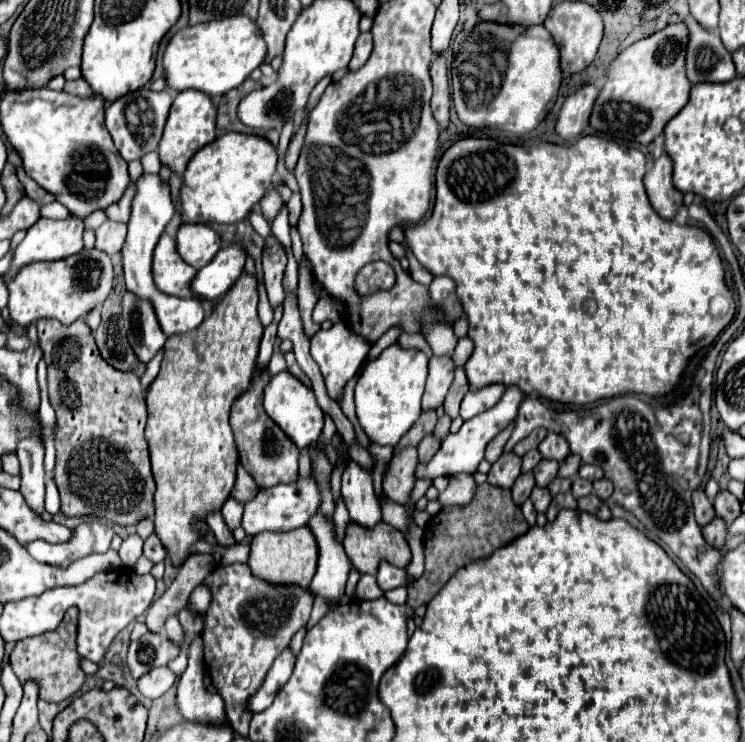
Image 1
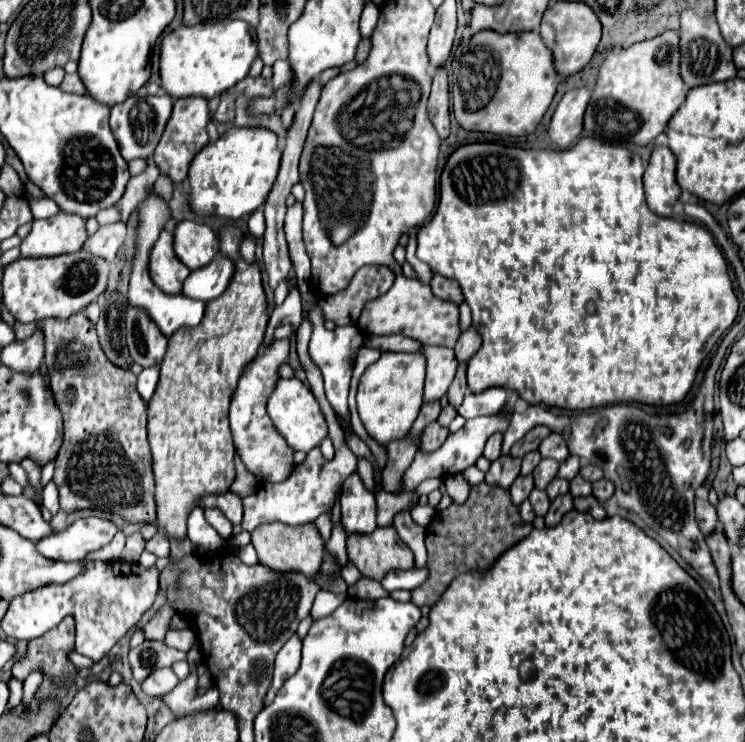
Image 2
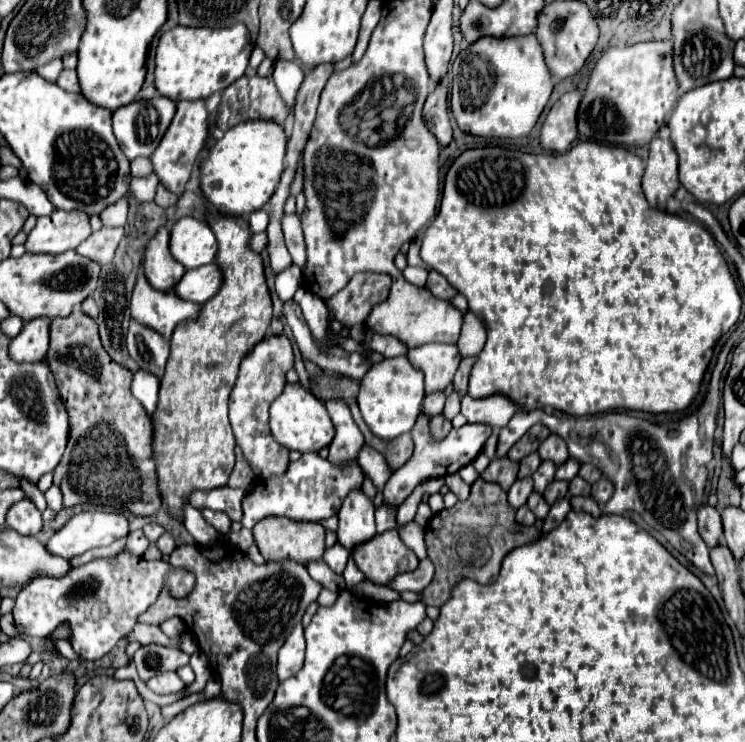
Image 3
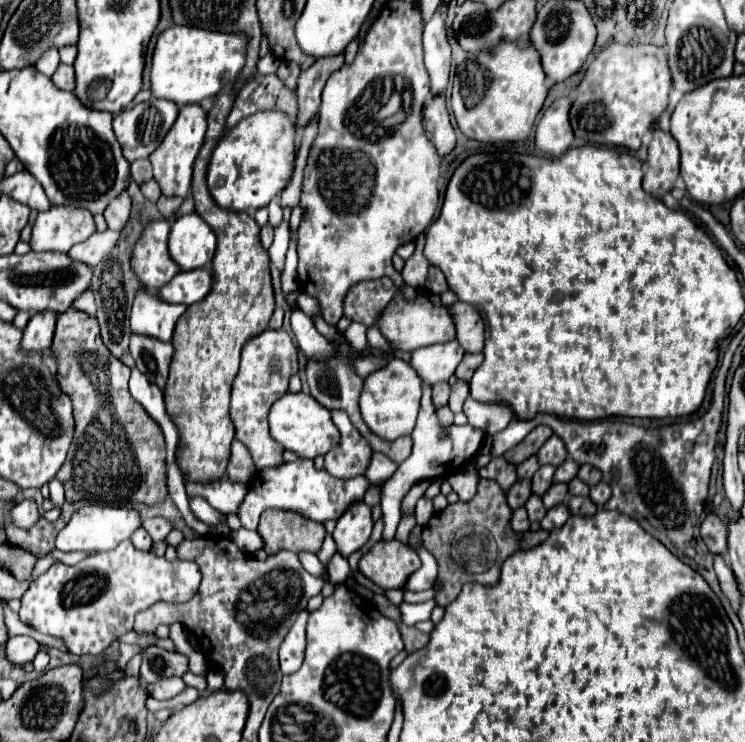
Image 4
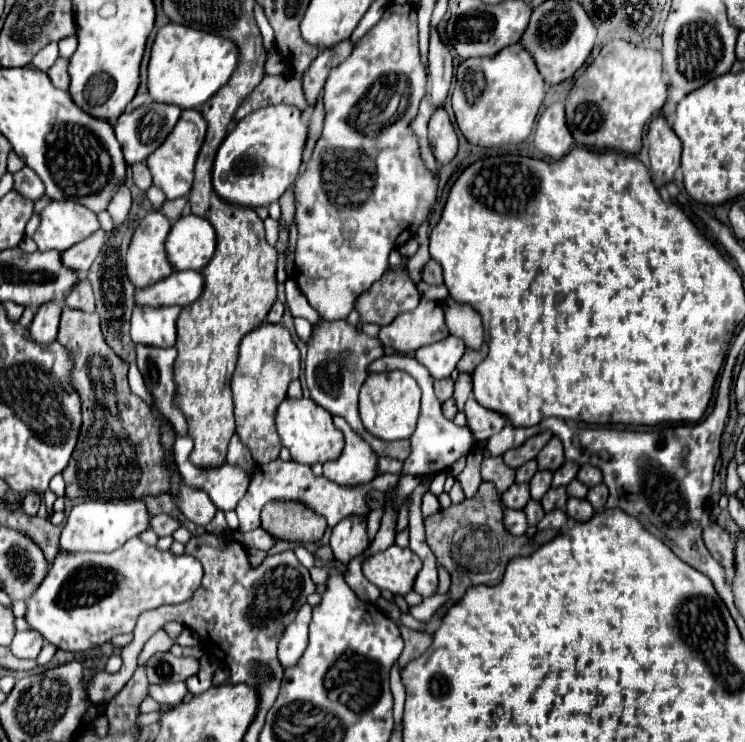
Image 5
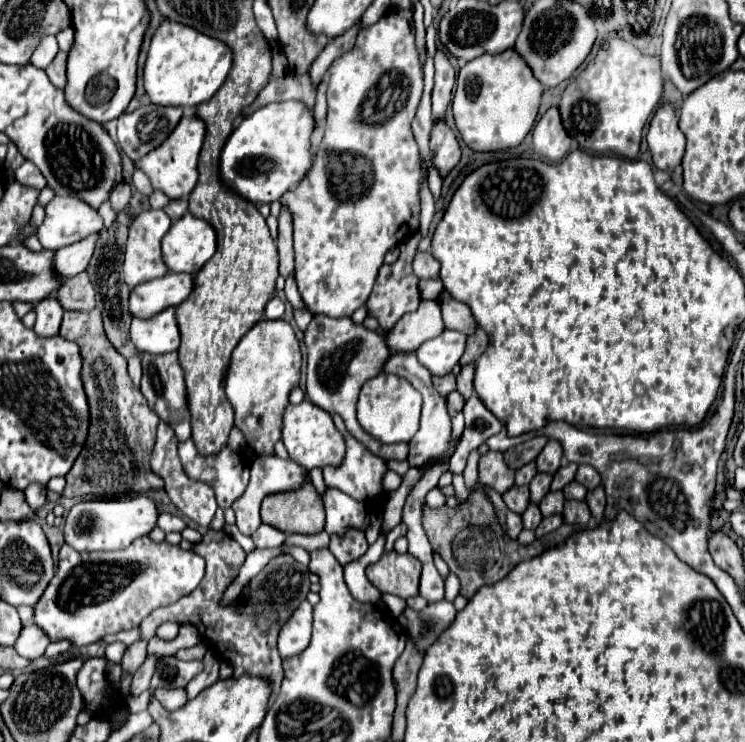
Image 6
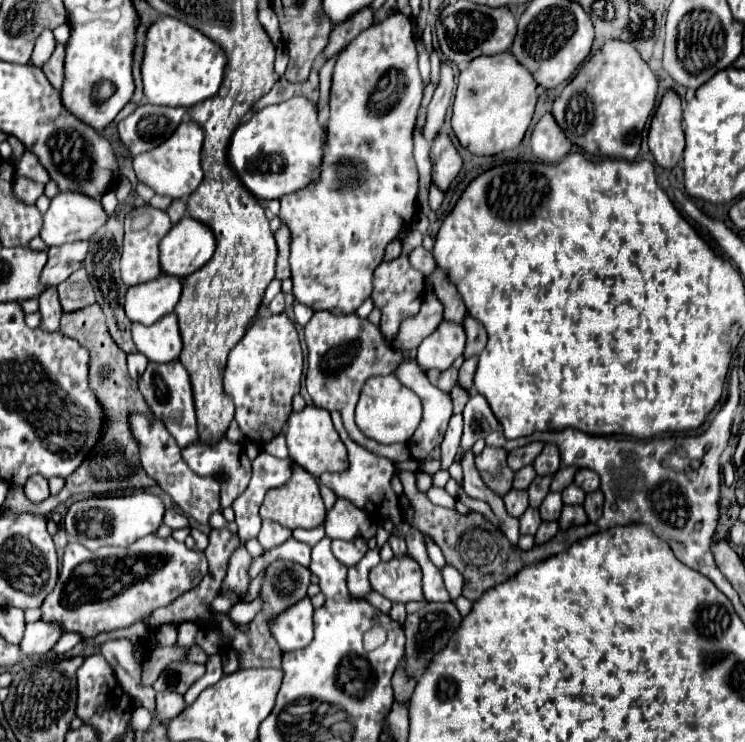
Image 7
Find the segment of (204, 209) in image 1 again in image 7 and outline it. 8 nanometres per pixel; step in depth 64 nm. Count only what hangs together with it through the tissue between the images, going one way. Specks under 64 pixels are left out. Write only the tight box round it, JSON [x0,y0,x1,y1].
[228,98,324,200]

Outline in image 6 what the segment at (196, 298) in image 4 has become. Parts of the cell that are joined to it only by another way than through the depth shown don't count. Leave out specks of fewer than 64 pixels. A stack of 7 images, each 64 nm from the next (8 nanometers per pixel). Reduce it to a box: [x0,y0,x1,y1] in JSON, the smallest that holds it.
[130,274,194,318]

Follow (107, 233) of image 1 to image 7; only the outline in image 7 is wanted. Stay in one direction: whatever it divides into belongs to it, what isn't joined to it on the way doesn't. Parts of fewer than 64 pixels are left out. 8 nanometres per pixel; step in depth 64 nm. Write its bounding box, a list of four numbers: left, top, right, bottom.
[42,240,88,286]

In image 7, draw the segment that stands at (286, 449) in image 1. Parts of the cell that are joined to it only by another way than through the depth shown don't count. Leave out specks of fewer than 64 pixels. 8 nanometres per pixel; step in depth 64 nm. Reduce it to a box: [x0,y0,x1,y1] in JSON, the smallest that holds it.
[224,314,302,448]

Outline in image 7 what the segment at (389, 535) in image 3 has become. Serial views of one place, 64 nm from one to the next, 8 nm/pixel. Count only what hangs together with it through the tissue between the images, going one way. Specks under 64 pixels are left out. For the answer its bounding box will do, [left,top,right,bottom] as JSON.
[370,554,424,604]

